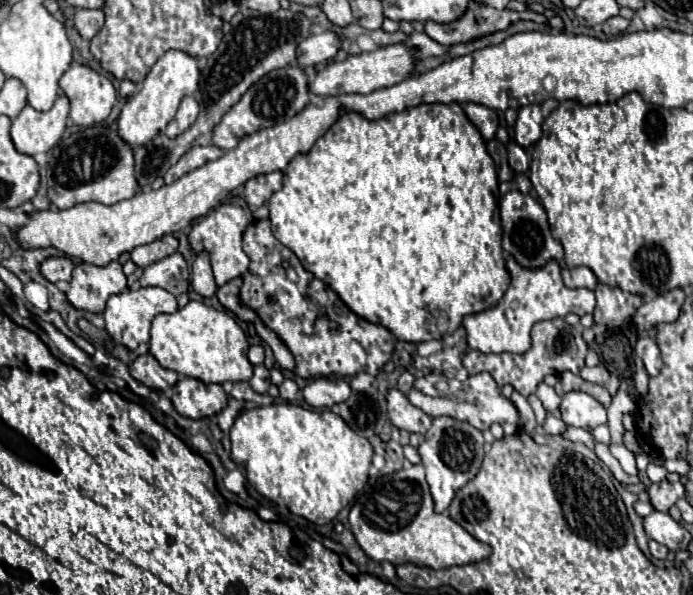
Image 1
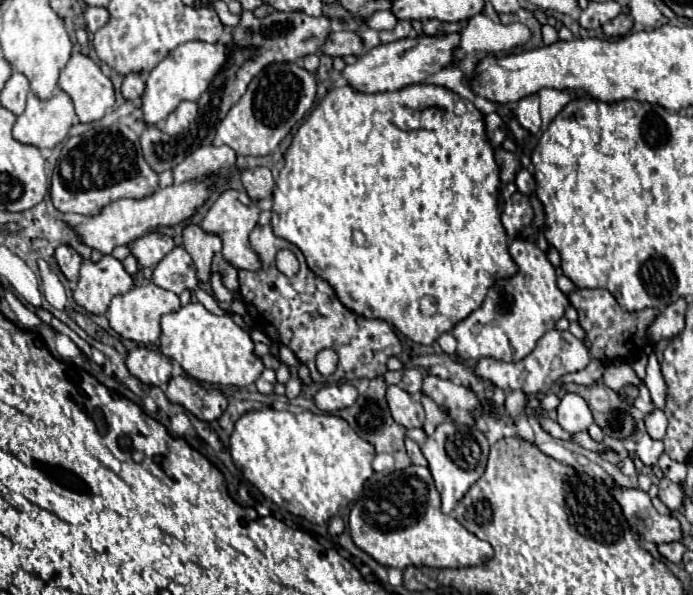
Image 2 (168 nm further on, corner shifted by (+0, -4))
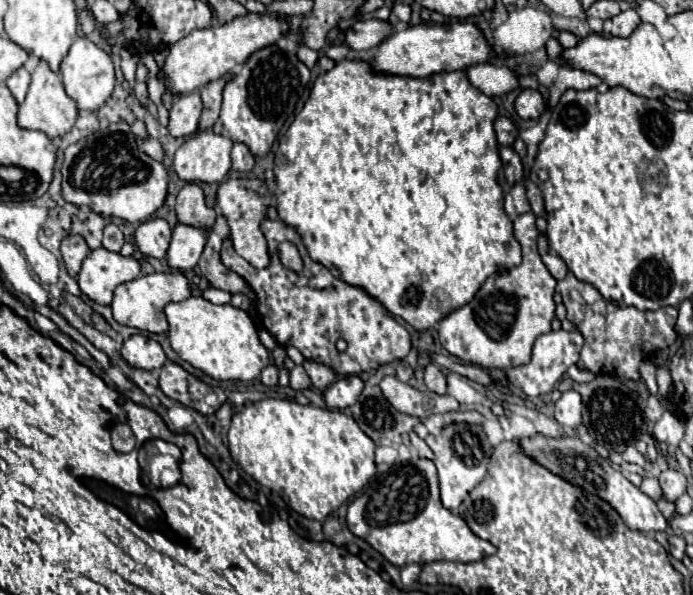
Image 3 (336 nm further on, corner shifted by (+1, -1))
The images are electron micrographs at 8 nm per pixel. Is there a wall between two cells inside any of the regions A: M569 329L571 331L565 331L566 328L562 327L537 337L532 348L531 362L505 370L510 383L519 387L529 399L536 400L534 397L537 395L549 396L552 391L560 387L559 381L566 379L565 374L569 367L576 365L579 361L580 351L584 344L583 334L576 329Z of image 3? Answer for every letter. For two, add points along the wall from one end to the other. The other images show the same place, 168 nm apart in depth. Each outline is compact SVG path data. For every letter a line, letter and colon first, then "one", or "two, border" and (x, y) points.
A: one

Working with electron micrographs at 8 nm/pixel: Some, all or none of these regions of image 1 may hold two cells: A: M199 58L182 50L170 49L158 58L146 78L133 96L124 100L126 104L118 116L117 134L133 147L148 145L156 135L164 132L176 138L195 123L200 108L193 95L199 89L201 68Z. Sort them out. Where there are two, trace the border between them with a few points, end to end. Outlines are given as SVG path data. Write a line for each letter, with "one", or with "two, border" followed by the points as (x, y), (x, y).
A: two, border (192, 95), (185, 96), (179, 102), (174, 115), (163, 128), (163, 131)

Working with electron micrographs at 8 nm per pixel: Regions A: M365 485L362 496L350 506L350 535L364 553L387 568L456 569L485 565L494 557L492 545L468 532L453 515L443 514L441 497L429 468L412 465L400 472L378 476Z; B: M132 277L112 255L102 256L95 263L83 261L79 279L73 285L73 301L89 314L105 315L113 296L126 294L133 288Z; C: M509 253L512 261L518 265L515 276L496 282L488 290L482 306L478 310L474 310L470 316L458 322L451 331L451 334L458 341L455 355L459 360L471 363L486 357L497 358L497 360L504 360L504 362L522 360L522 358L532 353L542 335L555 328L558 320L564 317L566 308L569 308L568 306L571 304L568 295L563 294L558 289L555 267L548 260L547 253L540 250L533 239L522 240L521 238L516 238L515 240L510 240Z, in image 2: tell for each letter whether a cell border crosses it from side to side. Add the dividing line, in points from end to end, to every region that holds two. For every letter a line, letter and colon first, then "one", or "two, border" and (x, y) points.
A: one
B: one
C: one

